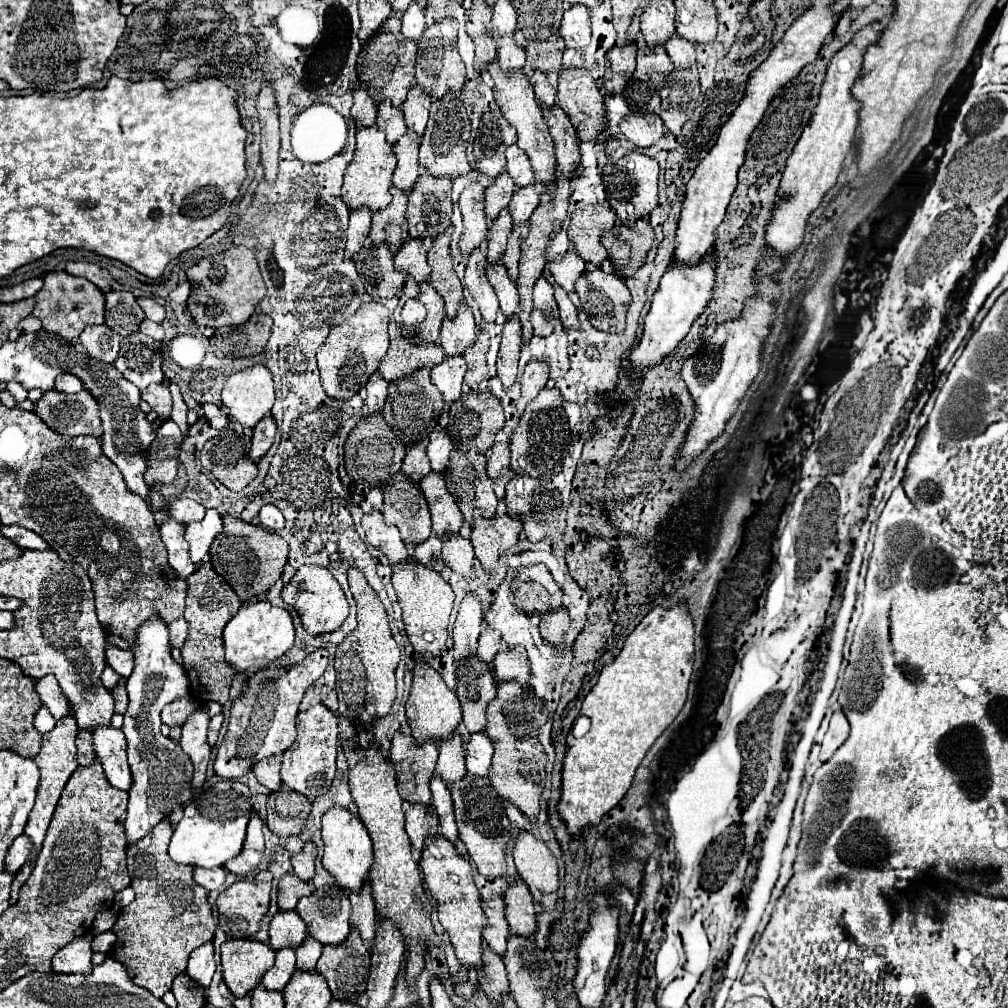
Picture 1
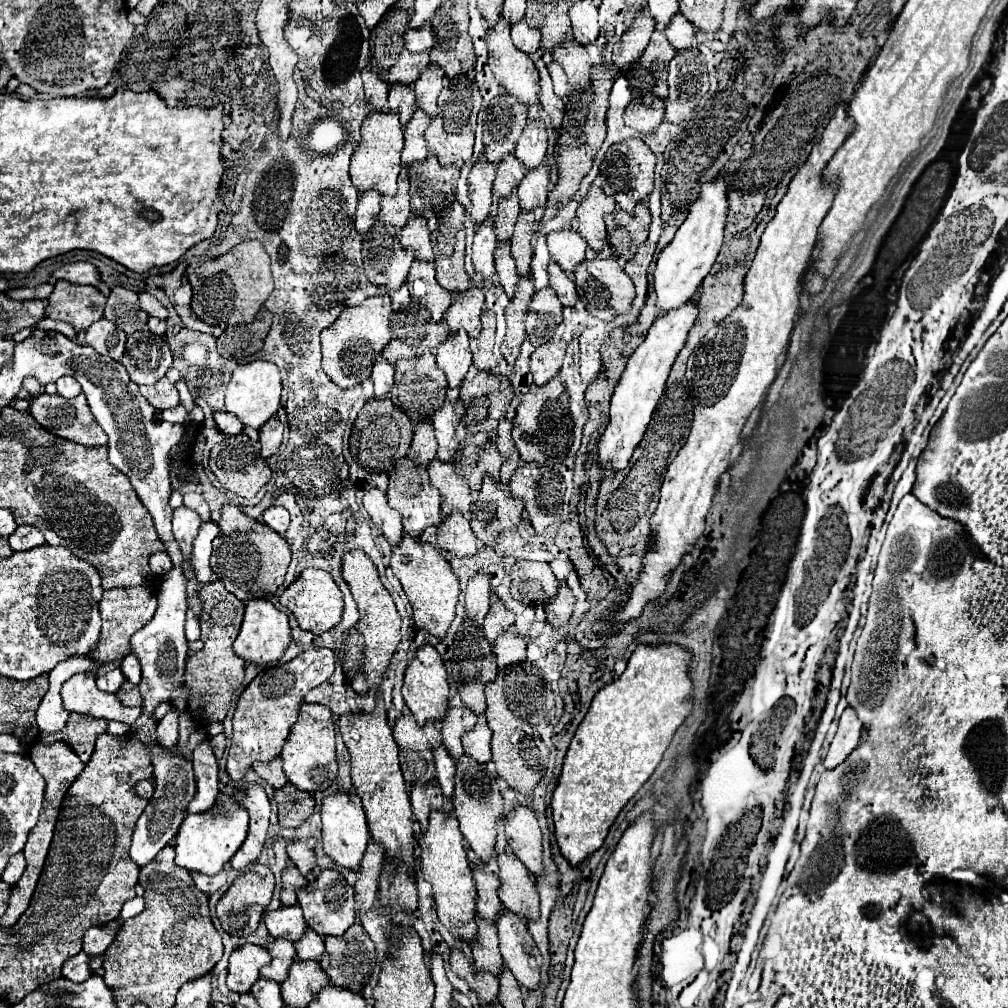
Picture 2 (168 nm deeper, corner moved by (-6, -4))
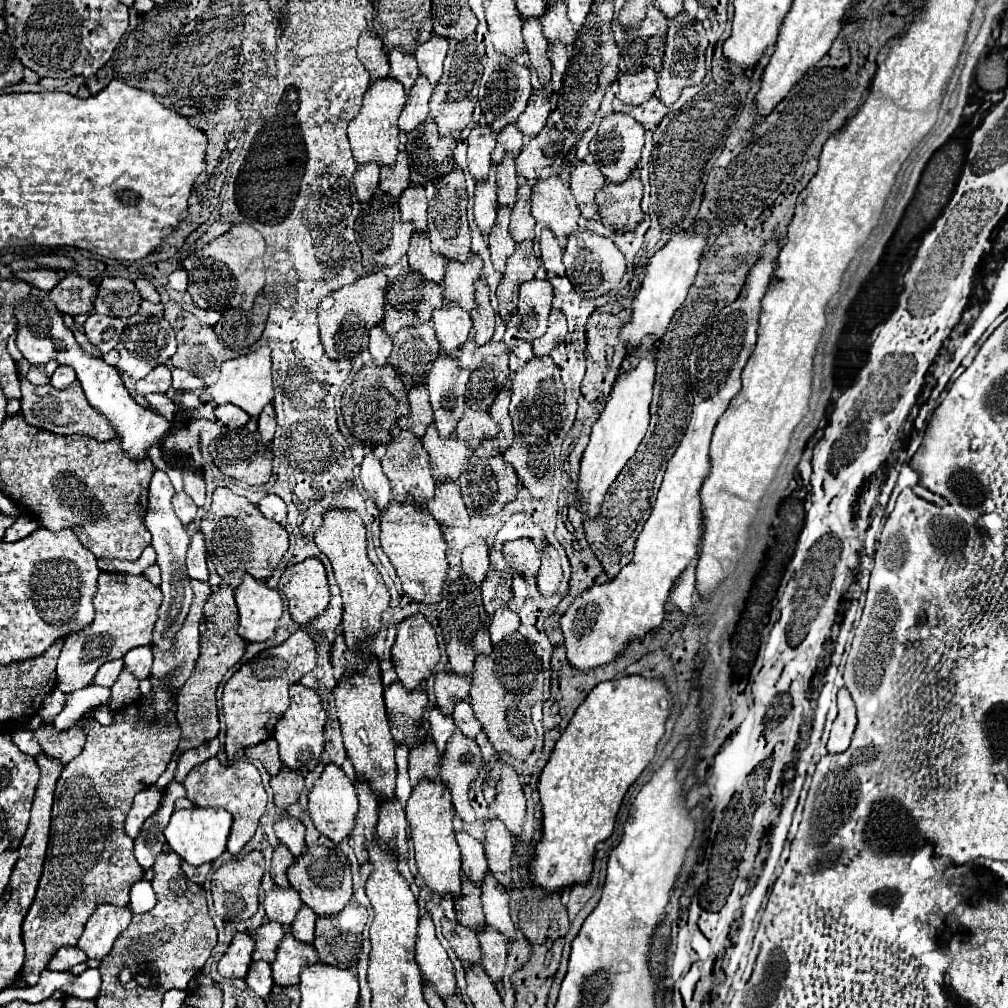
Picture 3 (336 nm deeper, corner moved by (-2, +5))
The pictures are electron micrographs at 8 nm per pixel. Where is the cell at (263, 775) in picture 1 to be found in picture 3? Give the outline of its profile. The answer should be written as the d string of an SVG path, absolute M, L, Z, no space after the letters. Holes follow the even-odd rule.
M266 739L260 745L248 747L244 753L246 753L248 759L260 761L270 775L278 775L278 771L282 769L282 761L278 757L278 743L276 743L276 739Z

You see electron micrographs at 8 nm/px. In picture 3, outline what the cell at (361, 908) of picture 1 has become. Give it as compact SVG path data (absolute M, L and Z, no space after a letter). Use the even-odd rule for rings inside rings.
M356 779L356 791L358 791L360 809L356 815L356 827L352 831L352 847L358 857L358 863L362 865L364 861L368 861L368 843L372 843L376 837L380 805L376 803L376 797L372 795L372 791L368 791L368 787L364 787L364 783L360 783L360 779Z

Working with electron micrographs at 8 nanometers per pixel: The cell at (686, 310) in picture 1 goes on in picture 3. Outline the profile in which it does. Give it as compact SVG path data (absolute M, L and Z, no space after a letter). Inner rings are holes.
M646 335L636 349L638 365L634 369L620 369L614 387L608 395L606 407L600 415L600 419L592 427L590 443L582 455L580 463L580 481L578 481L578 497L580 497L580 509L588 513L590 517L596 517L600 511L600 503L604 501L604 495L612 481L618 477L626 461L634 455L638 449L646 429L648 429L648 407L652 401L652 385L656 377L656 339L654 335Z

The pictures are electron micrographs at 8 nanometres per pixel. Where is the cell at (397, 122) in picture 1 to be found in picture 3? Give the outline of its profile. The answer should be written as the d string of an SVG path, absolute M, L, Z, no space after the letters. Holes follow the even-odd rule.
M392 51L388 59L390 59L390 77L396 79L398 83L402 83L404 91L408 93L412 89L412 85L416 83L416 79L420 77L414 55L412 53Z

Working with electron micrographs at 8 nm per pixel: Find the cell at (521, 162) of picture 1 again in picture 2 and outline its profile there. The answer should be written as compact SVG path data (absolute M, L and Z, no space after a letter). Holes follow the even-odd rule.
M530 120L516 144L516 158L526 168L536 168L546 156L546 124L542 120Z

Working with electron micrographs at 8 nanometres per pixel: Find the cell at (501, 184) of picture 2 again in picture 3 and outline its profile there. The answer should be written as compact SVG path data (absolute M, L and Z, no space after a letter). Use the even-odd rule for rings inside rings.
M516 125L504 127L504 131L500 131L500 135L498 135L498 143L492 153L492 161L498 165L506 153L512 153L514 157L518 157L522 151L522 145L524 145L522 141L524 141L524 135L520 135L520 131L516 131Z

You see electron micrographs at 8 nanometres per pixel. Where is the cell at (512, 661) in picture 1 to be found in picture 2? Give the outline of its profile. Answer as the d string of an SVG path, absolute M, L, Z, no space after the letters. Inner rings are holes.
M506 630L496 638L494 654L498 656L498 668L522 662L526 658L526 642L516 630Z

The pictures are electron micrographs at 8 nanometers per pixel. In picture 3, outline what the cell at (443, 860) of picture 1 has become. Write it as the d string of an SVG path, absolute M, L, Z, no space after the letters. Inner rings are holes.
M420 781L412 789L412 797L406 805L406 819L410 825L410 837L416 849L418 873L422 875L426 887L436 895L450 895L460 899L462 893L462 871L460 871L460 849L456 843L456 833L452 827L454 807L450 801L450 791L440 781Z

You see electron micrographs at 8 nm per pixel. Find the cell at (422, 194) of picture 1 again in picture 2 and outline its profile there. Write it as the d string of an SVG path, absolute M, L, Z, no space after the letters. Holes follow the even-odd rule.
M428 156L420 164L412 164L410 174L410 206L412 214L420 214L426 218L436 218L442 210L450 208L450 202L456 198L456 182L458 182L458 166L440 166L436 156Z

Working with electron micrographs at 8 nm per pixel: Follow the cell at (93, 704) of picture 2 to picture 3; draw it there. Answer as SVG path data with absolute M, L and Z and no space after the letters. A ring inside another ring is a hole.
M100 573L98 593L94 597L96 617L76 635L64 639L62 653L56 667L56 687L64 693L72 693L92 683L98 667L110 659L122 659L126 651L148 645L152 639L152 627L156 621L156 611L162 603L162 591L152 585L144 575L126 573Z

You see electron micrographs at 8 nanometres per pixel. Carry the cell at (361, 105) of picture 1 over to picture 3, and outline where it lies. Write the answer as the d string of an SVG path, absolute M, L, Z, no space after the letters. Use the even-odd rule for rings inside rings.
M364 31L358 41L358 59L366 67L370 79L388 77L388 57L382 53L382 41L374 31Z

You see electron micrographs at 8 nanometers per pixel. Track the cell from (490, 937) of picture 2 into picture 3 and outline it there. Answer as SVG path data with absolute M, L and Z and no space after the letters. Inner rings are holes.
M464 879L462 881L462 897L456 899L456 917L458 923L470 929L484 929L484 913L482 913L482 903L480 903L480 885Z

